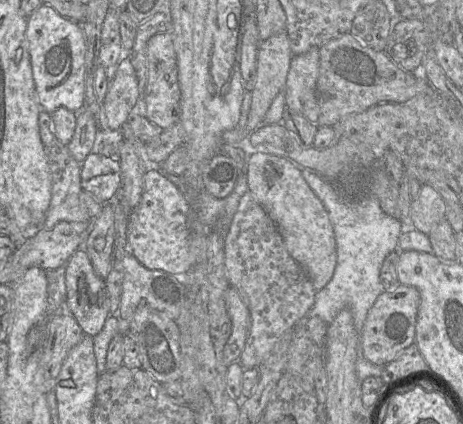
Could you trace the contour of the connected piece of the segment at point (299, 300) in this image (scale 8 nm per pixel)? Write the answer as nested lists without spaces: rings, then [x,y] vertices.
[[[250,191],[240,198],[223,247],[226,279],[239,292],[251,317],[249,335],[238,361],[244,369],[257,368],[282,336],[308,314],[317,291],[288,253],[276,223]]]

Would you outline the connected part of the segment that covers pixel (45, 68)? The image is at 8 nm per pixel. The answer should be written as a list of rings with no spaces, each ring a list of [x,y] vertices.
[[[42,4],[27,18],[26,40],[41,109],[53,113],[64,107],[77,114],[85,102],[86,42],[80,24]]]

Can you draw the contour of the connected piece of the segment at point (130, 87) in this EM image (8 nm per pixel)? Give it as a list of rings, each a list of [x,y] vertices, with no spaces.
[[[129,56],[115,66],[115,74],[101,104],[99,130],[120,130],[127,123],[138,98],[138,79]]]

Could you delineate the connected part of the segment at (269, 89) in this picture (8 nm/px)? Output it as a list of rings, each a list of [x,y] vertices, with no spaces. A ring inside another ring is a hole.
[[[278,33],[262,41],[257,59],[257,77],[251,91],[252,101],[247,128],[260,127],[274,98],[284,92],[292,52],[287,33]]]

